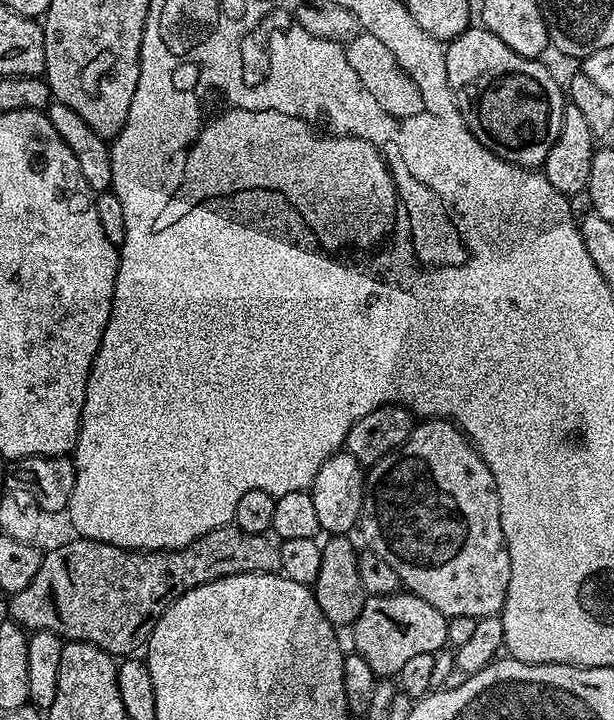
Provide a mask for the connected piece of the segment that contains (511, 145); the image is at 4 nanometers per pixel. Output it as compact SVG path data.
M470 26L458 38L447 41L444 57L446 58L446 78L456 101L458 110L474 138L486 146L498 158L510 162L519 168L536 170L541 167L550 154L550 146L558 142L562 130L562 114L566 103L566 92L552 72L539 59L522 54L514 54L502 38L490 34L483 26Z

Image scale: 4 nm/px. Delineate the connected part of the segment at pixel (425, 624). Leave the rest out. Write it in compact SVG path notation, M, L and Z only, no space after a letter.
M397 594L395 596L369 596L362 606L362 614L358 614L355 624L351 625L352 640L356 643L354 652L366 660L370 670L376 672L380 678L399 677L402 666L406 661L418 654L436 654L440 647L448 644L447 626L449 617L444 616L430 602L411 594Z

